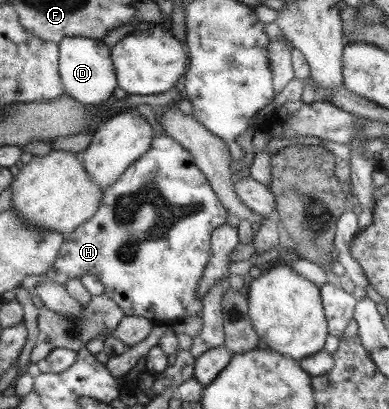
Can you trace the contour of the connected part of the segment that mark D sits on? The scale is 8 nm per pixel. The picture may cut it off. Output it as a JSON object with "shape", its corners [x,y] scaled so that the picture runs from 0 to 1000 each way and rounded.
{"shape":[[[162,90],[149,105],[152,193],[167,235],[219,259],[249,259],[252,252],[290,242],[290,218],[301,208],[290,156],[280,142],[280,117],[262,95],[229,90]]]}

